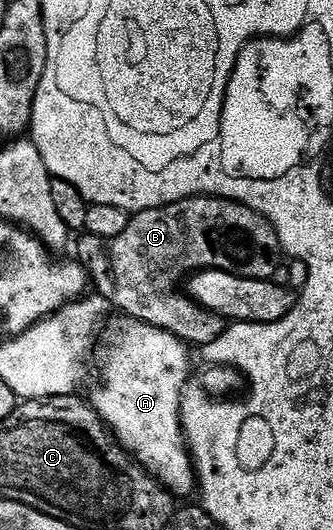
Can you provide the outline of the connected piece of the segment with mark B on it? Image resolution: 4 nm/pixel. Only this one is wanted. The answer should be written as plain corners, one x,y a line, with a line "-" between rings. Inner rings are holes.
197,195
164,207
132,214
129,225
125,225
125,233
110,241
101,237
83,237
79,243
77,259
87,272
93,287
117,310
124,311
128,320
165,329
165,333
173,333
173,337
181,342
201,349
221,337
225,320
195,302
190,294
183,292
182,295
179,292
179,282
183,278
184,282
196,271
228,271
246,279
274,280
278,276
275,274
279,271
279,257
281,258
281,248
278,235
270,221
264,219
261,213
232,199

